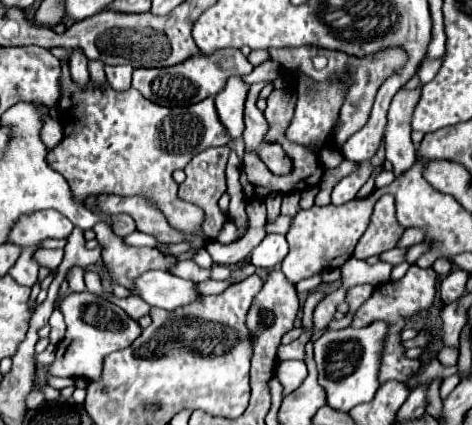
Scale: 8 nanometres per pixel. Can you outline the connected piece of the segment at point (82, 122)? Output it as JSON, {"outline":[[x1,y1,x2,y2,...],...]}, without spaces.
{"outline":[[62,62,62,104,58,104,58,120,64,126,64,138,62,142,50,152,50,164,56,172,60,172,66,182,70,184,70,190,74,196,84,200,90,194,118,194,118,196,146,196,152,200,168,218,168,222,188,234,188,242,194,246,202,246,208,240,204,236,194,236,198,232,198,224,202,224,202,210,194,204,188,204,176,196,176,182,172,180,172,172,176,168,184,168,188,160,210,148,210,146,224,146,232,138,228,136,226,128,222,126,214,98,206,98,190,108,166,108,158,106,150,100,146,100,140,92,134,88,126,92,114,92,106,88,106,92,100,92,94,84,88,84,86,90,78,88,70,80,68,64]]}

